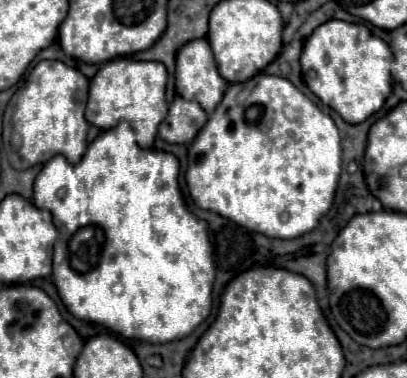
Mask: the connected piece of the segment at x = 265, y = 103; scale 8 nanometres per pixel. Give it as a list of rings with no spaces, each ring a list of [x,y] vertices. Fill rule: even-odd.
[[[259,73],[243,85],[231,85],[189,147],[187,187],[197,207],[215,211],[233,223],[273,237],[295,239],[313,231],[331,209],[341,173],[341,137],[335,121],[305,97],[289,79]]]

